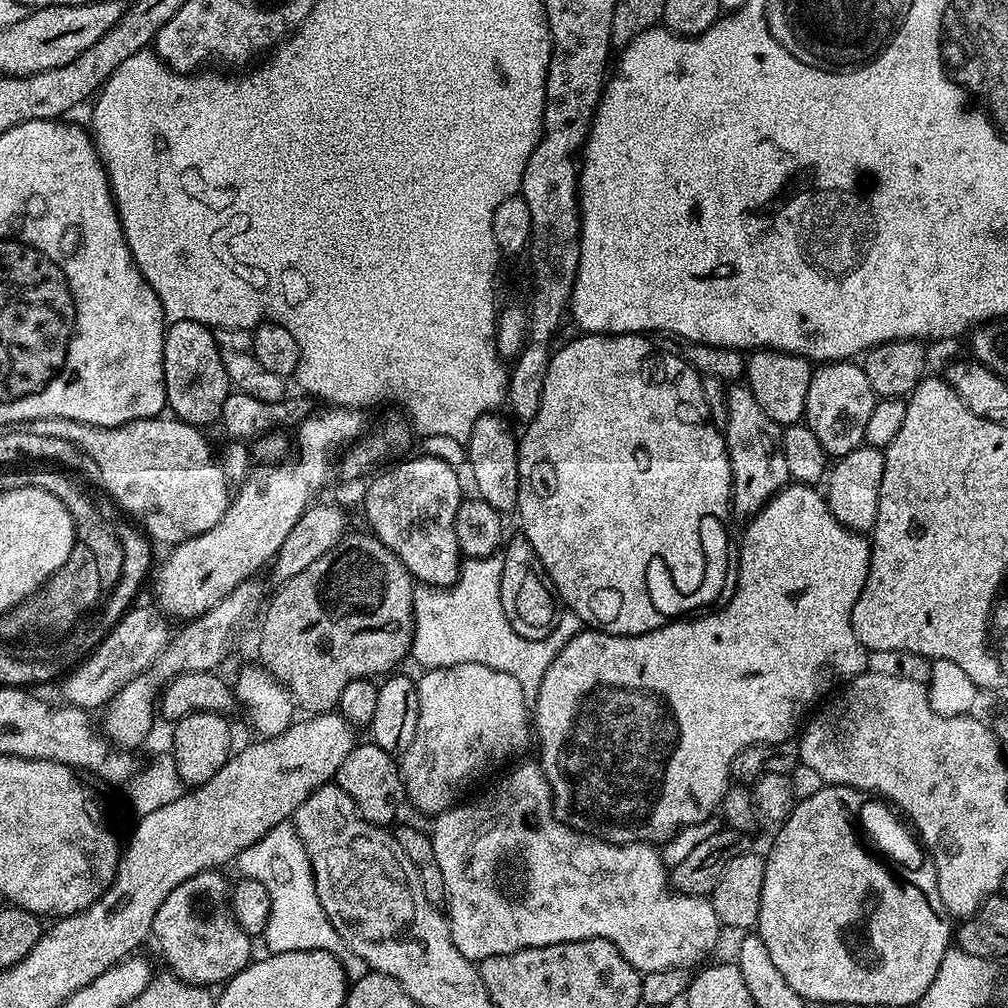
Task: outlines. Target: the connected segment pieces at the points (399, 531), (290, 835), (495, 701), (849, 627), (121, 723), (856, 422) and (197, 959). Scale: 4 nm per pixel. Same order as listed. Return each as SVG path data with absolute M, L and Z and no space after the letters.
M420 454L413 460L401 459L401 464L371 477L366 490L362 511L368 519L371 535L382 542L406 566L413 581L430 588L449 588L460 576L462 557L458 538L454 538L454 518L462 499L460 493L460 476L455 467L447 464L442 458Z
M285 822L274 826L274 830L266 833L257 844L251 844L238 853L239 864L244 871L241 873L247 879L262 882L262 886L266 886L266 894L270 894L270 918L262 933L269 953L290 950L337 951L338 937L322 910L322 902L318 902L310 858L302 846L302 838L298 838L295 823Z
M455 664L454 666L450 666L449 668L434 668L423 673L424 677L419 677L418 687L420 689L420 697L418 698L418 730L414 730L414 742L410 742L410 746L408 749L404 751L404 753L399 757L398 763L400 765L400 777L402 778L402 782L404 783L404 794L409 805L413 804L414 807L417 808L420 812L425 812L428 815L428 818L435 817L437 814L446 811L447 808L453 807L461 799L460 796L464 792L464 788L468 788L472 783L475 782L479 776L484 776L488 772L488 768L492 768L495 764L504 764L507 760L515 761L517 758L515 756L520 756L524 751L528 748L528 740L530 744L530 700L529 697L524 695L524 691L522 690L522 686L518 682L518 678L514 678L510 674L506 674L502 670L494 670L490 666L482 666L481 664Z
M789 483L745 523L748 525L744 528L740 548L738 544L736 588L725 608L717 608L709 616L699 616L697 620L678 620L637 636L581 630L565 642L554 662L550 662L534 697L534 740L540 743L538 763L552 791L552 811L556 813L557 820L569 824L575 832L611 844L647 842L659 845L688 824L707 819L721 807L721 800L730 787L732 760L743 748L751 744L777 744L793 739L798 725L809 715L810 709L817 703L815 700L823 692L831 693L841 682L853 680L869 667L869 653L854 634L852 611L868 577L872 545L861 533L842 527L830 514L827 499L816 491L815 487L807 484Z
M245 582L222 602L218 602L210 610L189 620L183 625L184 630L169 643L166 651L156 659L155 664L146 672L140 673L120 687L103 709L103 735L113 744L125 749L136 750L136 747L152 732L152 719L158 716L158 697L168 681L182 672L210 672L219 669L220 659L231 646L231 636L240 628L240 623L248 616L248 611L260 596L260 588L256 582Z
M833 360L813 367L810 378L810 390L806 390L806 410L804 420L810 430L814 430L814 438L822 442L829 457L839 458L850 454L850 450L861 447L865 443L866 422L870 422L870 414L874 414L874 406L878 397L870 386L870 378L866 378L863 367L852 360Z
M220 870L211 872L199 872L194 878L186 878L158 906L158 914L154 914L154 926L151 939L156 940L164 960L168 963L167 971L177 980L183 980L186 984L199 984L201 986L223 985L231 976L236 976L243 968L247 968L254 959L252 953L253 937L246 930L242 930L240 923L230 907L230 884L224 881L225 873Z

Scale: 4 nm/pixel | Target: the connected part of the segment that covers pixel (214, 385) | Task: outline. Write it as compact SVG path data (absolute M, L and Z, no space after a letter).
M174 320L167 325L164 333L164 399L167 407L172 408L171 415L187 424L205 426L216 424L223 414L226 398L233 391L228 380L226 366L222 366L222 354L216 344L216 334L207 324L190 322L189 320Z

